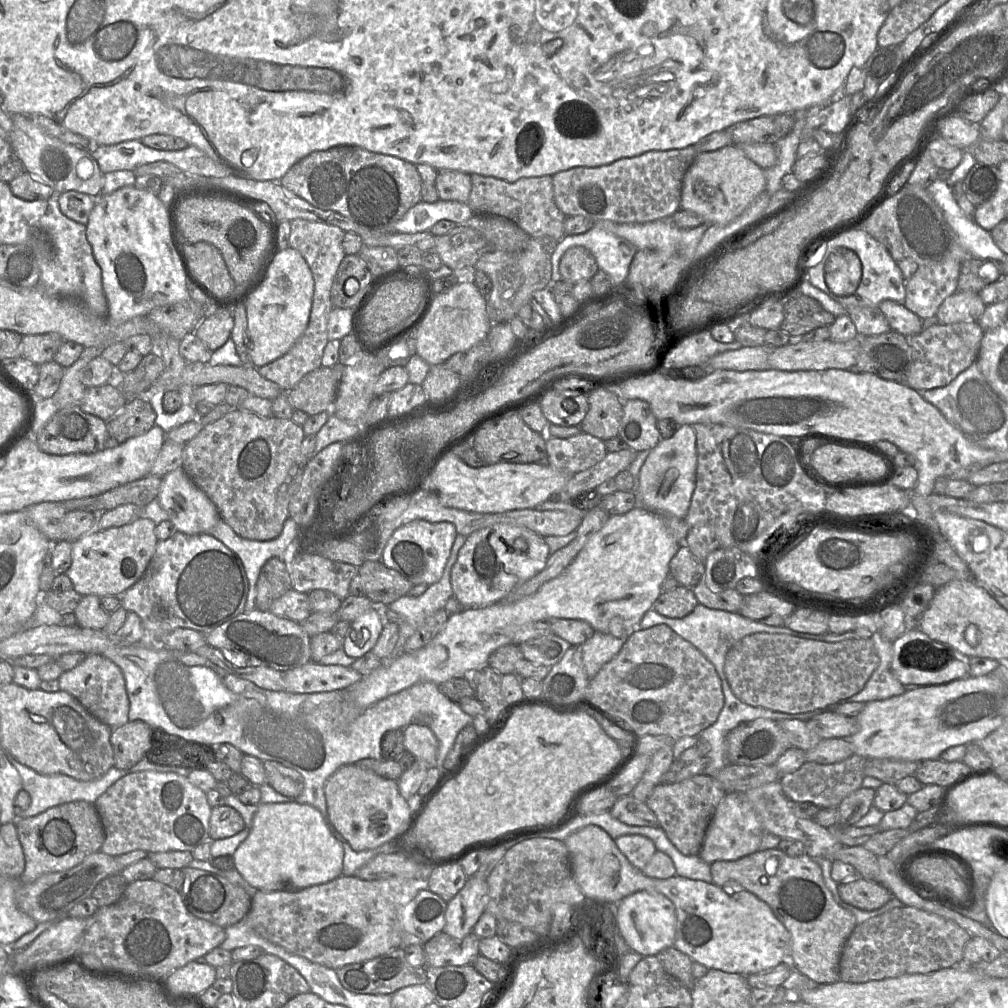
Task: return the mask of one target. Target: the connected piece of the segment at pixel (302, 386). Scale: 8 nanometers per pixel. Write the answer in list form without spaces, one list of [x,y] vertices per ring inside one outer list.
[[[343,365],[342,366],[333,366],[325,367],[321,366],[308,374],[306,374],[296,386],[294,386],[290,391],[284,391],[288,394],[289,402],[291,403],[294,410],[302,410],[308,415],[314,415],[323,411],[331,411],[332,406],[335,402],[338,385],[343,374]]]

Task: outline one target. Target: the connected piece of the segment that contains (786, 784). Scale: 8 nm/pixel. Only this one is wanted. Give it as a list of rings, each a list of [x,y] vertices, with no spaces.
[[[853,754],[847,759],[831,764],[805,762],[799,769],[785,774],[779,780],[786,798],[793,802],[810,802],[820,808],[837,807],[851,792],[861,787],[867,758]]]

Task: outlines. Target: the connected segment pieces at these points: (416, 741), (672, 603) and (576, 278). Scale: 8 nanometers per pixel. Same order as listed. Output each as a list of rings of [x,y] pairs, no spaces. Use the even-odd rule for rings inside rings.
[[[409,724],[404,729],[404,747],[416,760],[423,760],[434,766],[438,740],[432,730],[422,724]]]
[[[679,585],[670,591],[663,591],[654,602],[652,609],[668,618],[683,618],[698,605],[693,590]]]
[[[581,246],[569,248],[563,254],[559,265],[562,279],[571,284],[590,280],[598,269],[594,256]]]

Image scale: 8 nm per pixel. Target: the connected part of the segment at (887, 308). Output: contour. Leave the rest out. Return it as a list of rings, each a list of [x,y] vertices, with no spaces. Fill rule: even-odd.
[[[884,300],[878,307],[884,313],[893,331],[911,337],[924,329],[924,321],[907,309],[904,304],[893,300]]]

